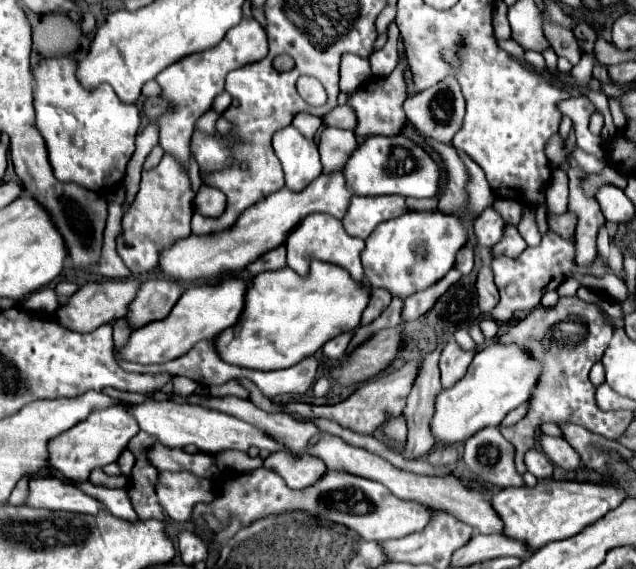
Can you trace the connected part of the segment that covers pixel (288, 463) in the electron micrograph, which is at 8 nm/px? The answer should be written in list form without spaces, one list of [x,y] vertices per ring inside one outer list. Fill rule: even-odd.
[[[272,453],[268,459],[264,459],[264,467],[276,471],[286,481],[286,485],[296,491],[310,487],[310,483],[316,483],[326,473],[324,461],[312,455],[298,459],[290,453]]]

